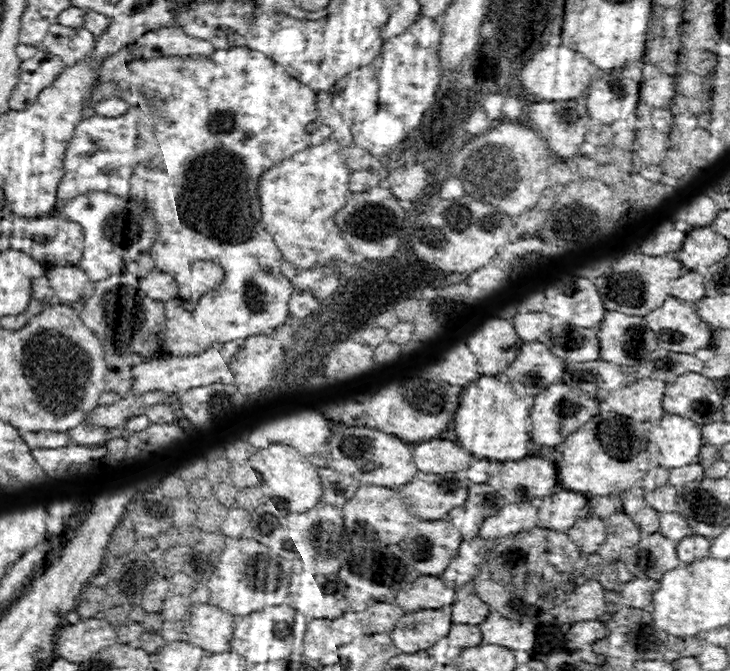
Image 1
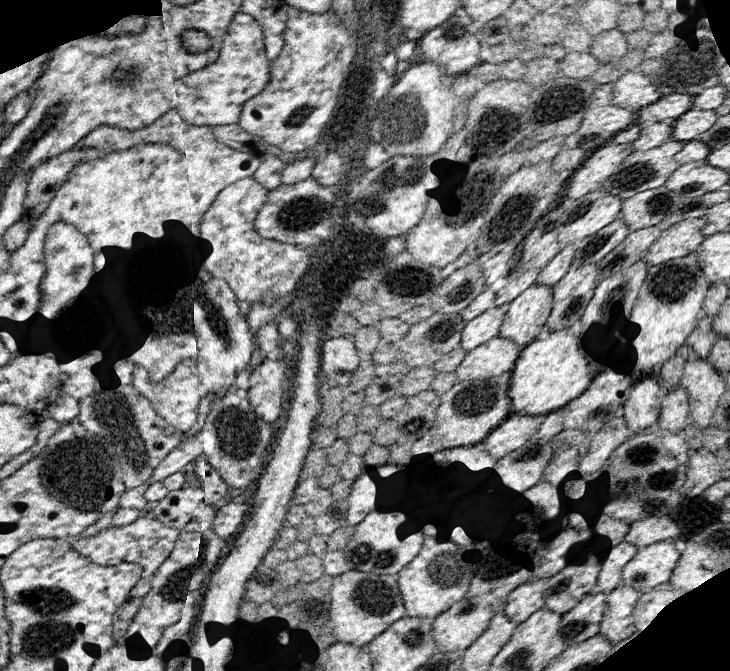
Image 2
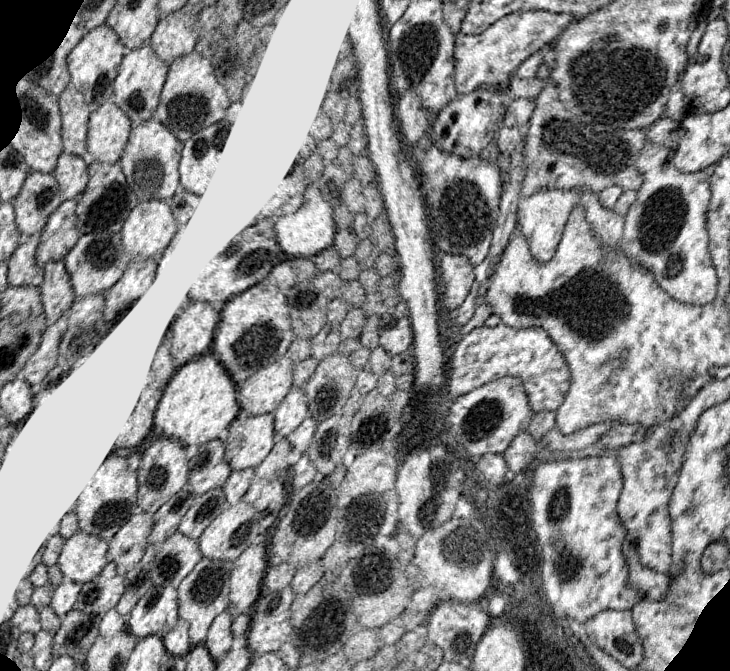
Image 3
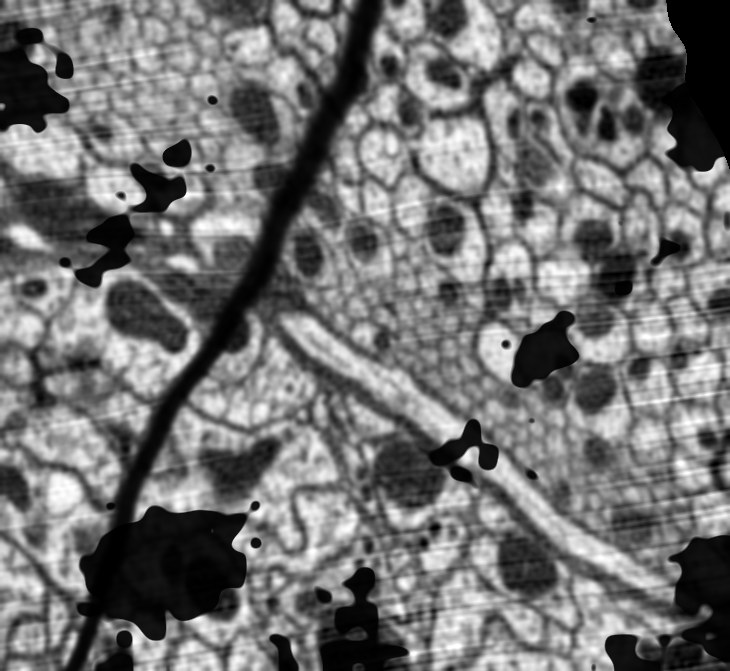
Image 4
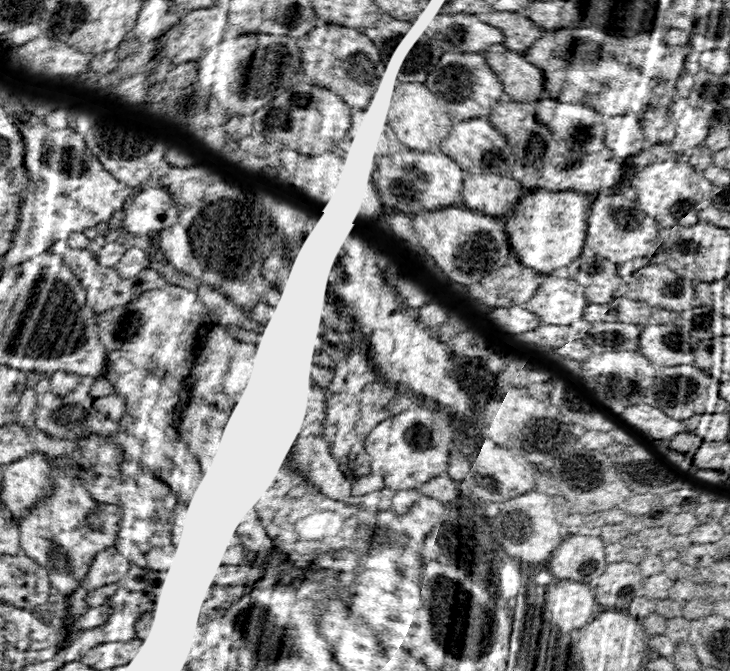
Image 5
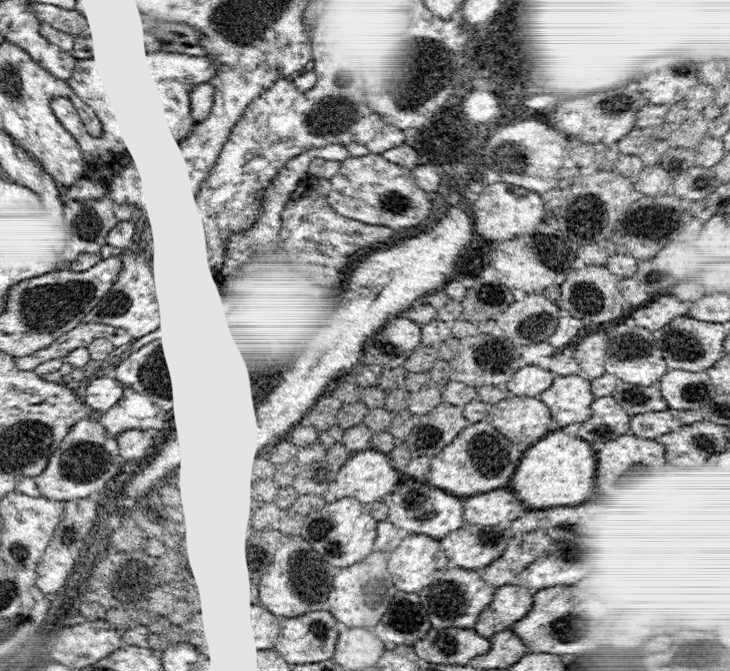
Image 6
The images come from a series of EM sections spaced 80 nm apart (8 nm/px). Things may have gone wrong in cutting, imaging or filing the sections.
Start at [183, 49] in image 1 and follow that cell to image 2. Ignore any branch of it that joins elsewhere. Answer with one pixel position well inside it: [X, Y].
[48, 179]

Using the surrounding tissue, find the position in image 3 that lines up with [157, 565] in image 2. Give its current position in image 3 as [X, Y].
[455, 45]

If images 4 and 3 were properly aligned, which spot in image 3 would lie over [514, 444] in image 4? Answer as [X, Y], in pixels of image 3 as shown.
[357, 158]

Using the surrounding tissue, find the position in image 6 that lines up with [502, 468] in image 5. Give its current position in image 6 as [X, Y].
[512, 215]

